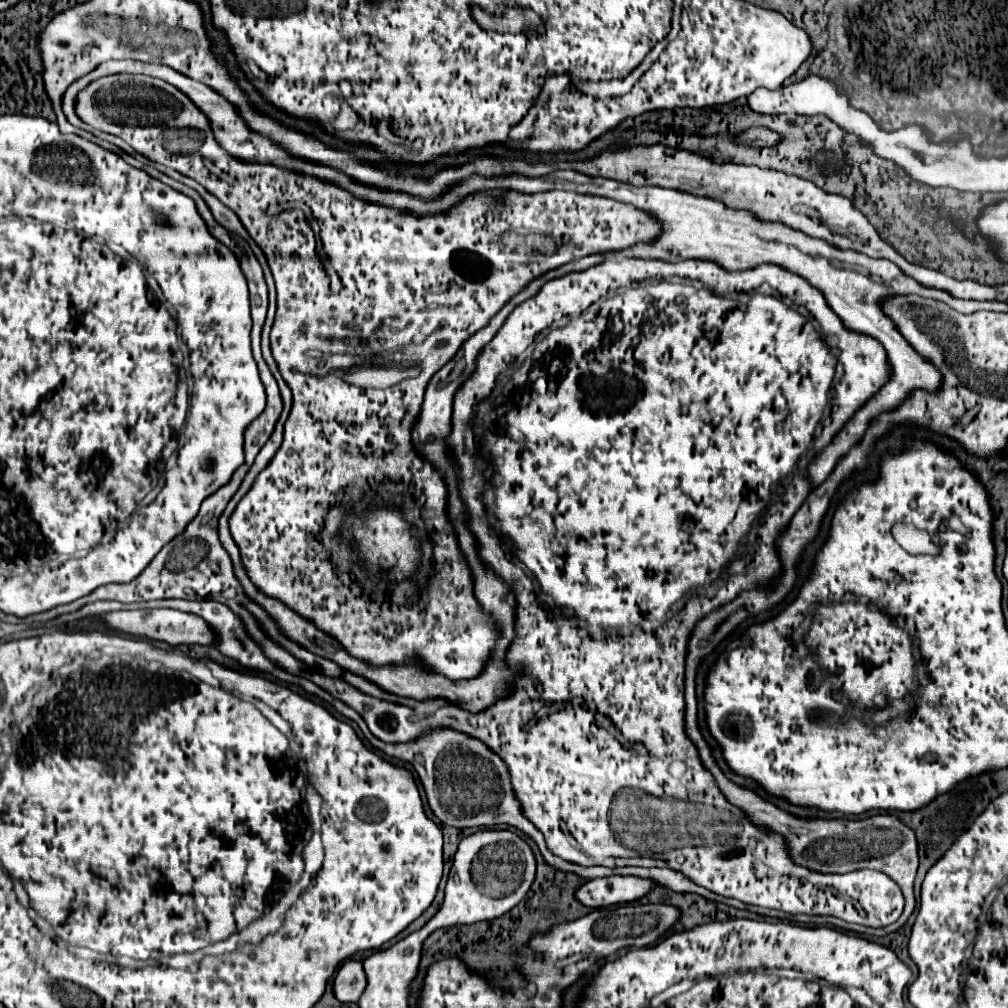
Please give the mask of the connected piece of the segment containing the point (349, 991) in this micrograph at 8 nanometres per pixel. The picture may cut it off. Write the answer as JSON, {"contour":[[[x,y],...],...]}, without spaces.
{"contour":[[[348,960],[340,966],[334,978],[334,994],[340,1002],[358,1002],[366,988],[366,972],[360,960]]]}

